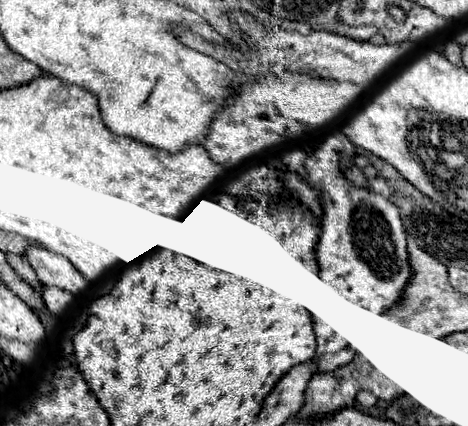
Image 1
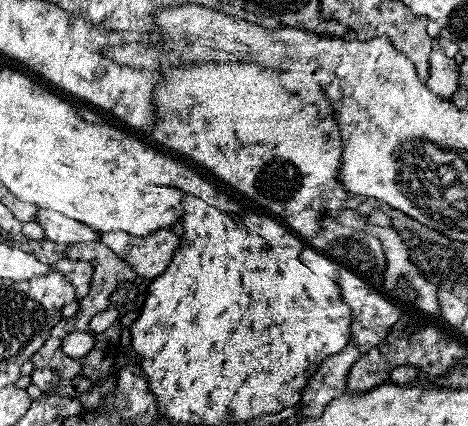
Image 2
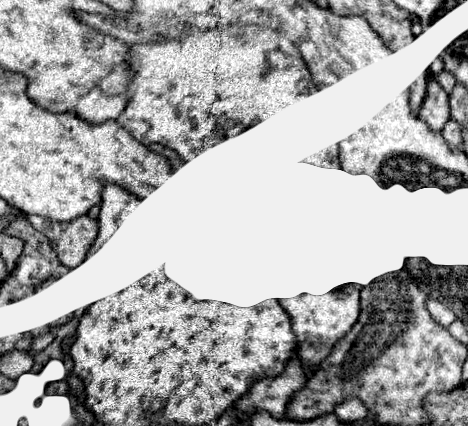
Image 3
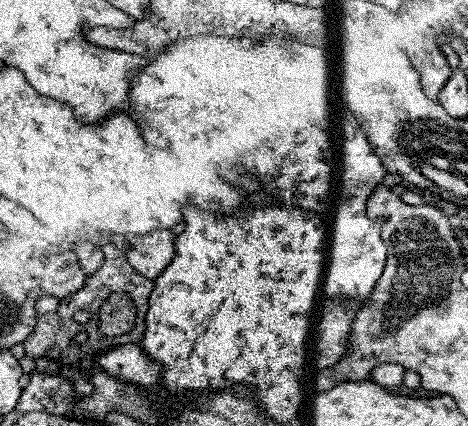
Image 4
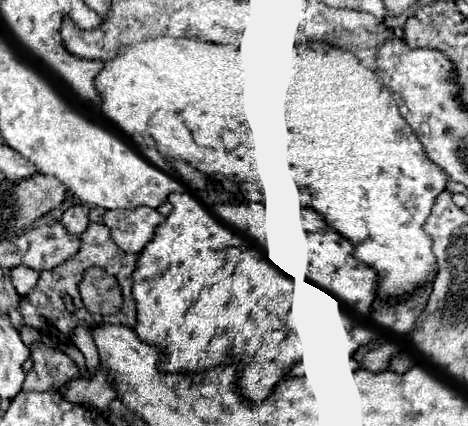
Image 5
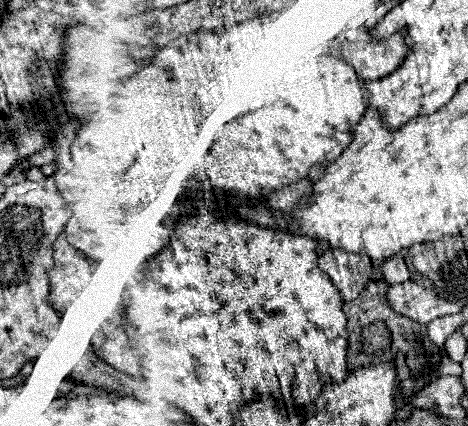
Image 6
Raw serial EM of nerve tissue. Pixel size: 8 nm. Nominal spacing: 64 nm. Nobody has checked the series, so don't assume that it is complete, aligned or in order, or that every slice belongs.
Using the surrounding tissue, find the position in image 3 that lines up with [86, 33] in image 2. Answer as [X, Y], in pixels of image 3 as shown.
[73, 0]

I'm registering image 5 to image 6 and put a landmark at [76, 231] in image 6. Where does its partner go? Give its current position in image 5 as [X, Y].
[417, 248]

